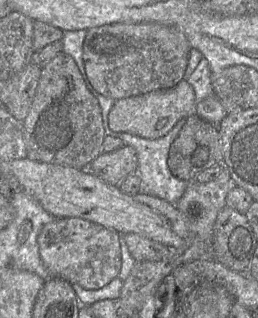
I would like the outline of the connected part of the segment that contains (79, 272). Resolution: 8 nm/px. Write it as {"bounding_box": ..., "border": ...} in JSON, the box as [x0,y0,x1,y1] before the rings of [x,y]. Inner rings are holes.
{"bounding_box":[38,218,121,290],"border":[[[55,218],[38,236],[39,254],[51,277],[96,290],[109,284],[120,272],[121,236],[112,229],[80,218]]]}

